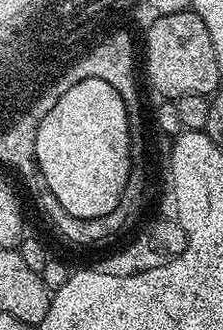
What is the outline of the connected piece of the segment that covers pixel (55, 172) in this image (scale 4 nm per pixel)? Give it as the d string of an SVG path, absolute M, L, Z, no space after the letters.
M85 79L68 88L38 126L33 157L44 189L55 194L63 208L77 217L107 216L121 204L129 176L128 112L116 89L101 79Z

